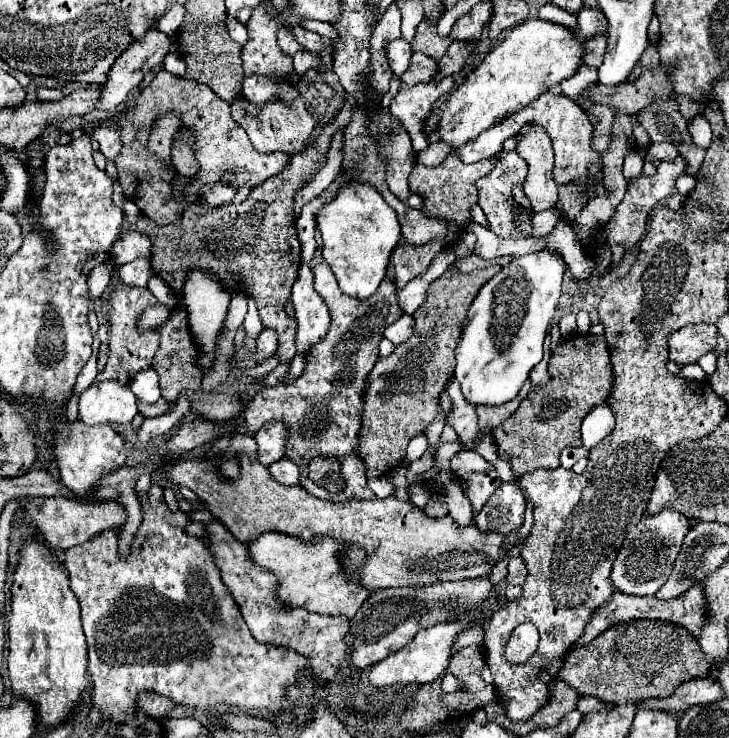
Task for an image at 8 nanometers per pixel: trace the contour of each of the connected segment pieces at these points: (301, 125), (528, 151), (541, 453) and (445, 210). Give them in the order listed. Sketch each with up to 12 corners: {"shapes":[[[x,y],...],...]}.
{"shapes":[[[240,96],[232,118],[260,154],[308,148],[316,120],[302,96],[256,106]],[[522,126],[516,152],[528,162],[524,192],[532,210],[556,208],[550,138]],[[568,338],[550,384],[494,428],[514,476],[558,468],[608,398],[606,338]],[[456,152],[440,166],[416,164],[410,192],[428,218],[460,236],[478,202],[476,182],[494,156],[464,164]]]}

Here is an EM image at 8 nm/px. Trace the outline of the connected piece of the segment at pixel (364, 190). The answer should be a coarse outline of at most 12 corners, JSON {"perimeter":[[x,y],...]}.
{"perimeter":[[350,182],[316,222],[340,290],[368,300],[402,238],[376,188]]}

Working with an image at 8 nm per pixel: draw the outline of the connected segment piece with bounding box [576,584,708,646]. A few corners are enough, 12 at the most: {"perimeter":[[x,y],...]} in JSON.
{"perimeter":[[704,584],[674,600],[612,598],[576,646],[626,620],[666,620],[698,638],[708,618]]}

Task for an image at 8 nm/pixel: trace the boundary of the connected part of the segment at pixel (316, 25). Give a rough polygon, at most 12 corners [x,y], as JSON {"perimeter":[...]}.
{"perimeter":[[302,20],[300,26],[340,42],[340,34],[332,24],[318,20]]}

